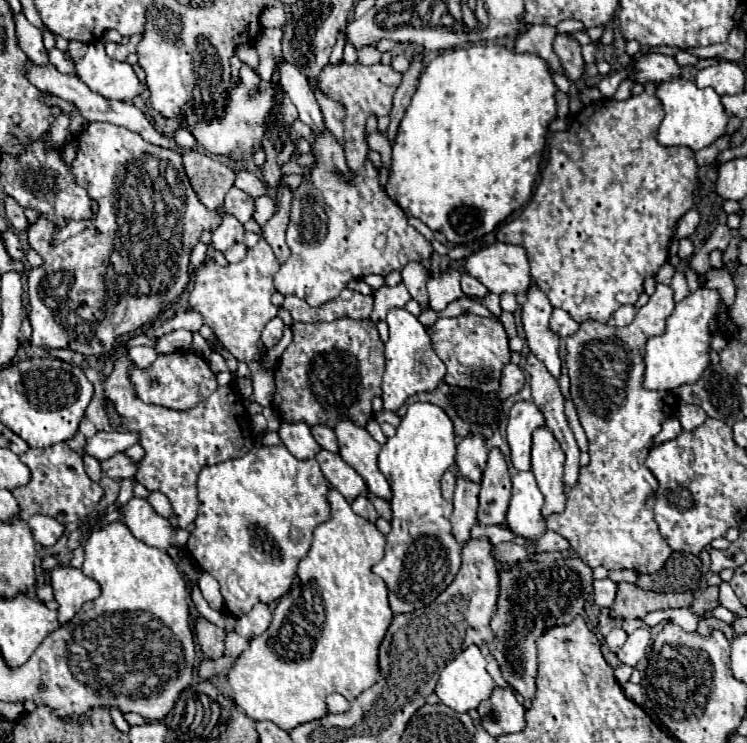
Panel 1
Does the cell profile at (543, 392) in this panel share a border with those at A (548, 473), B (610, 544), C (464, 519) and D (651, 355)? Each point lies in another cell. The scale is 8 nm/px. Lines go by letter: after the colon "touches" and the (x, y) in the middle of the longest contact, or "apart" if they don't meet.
A: touches (564, 453)
B: touches (576, 482)
C: apart
D: apart

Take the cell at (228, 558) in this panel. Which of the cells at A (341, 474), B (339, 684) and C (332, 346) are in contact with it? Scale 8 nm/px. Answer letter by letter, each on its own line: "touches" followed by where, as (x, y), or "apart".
A: touches (321, 471)
B: touches (313, 531)
C: apart

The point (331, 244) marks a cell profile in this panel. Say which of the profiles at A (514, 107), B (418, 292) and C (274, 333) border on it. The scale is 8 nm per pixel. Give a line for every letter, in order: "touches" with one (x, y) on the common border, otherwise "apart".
A: touches (394, 202)
B: touches (411, 261)
C: apart

